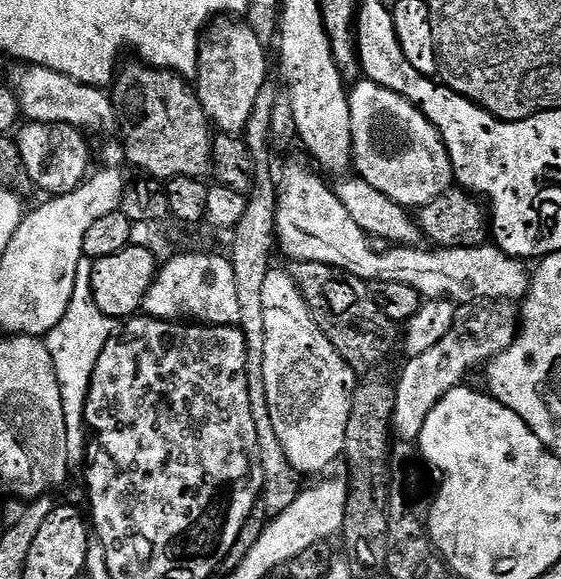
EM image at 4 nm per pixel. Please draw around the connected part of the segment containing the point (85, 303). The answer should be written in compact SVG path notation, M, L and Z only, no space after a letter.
M89 262L79 263L72 301L61 321L44 336L44 342L52 357L52 365L60 385L60 401L64 405L66 448L72 453L78 453L81 447L83 450L86 402L90 392L92 373L96 369L96 361L100 361L100 353L104 345L116 331L115 320L109 319L96 305L90 288L90 268Z

